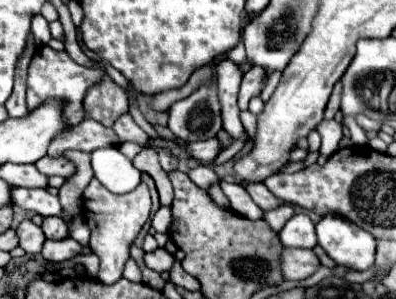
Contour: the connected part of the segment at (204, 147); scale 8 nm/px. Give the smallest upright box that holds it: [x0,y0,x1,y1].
[187,137,221,163]

